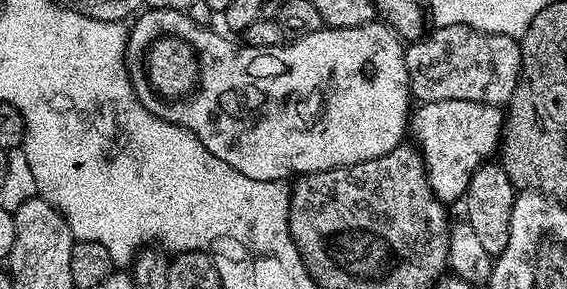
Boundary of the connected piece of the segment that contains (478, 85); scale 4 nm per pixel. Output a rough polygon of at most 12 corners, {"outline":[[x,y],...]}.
{"outline":[[463,24],[405,46],[418,103],[508,103],[521,44]]}

